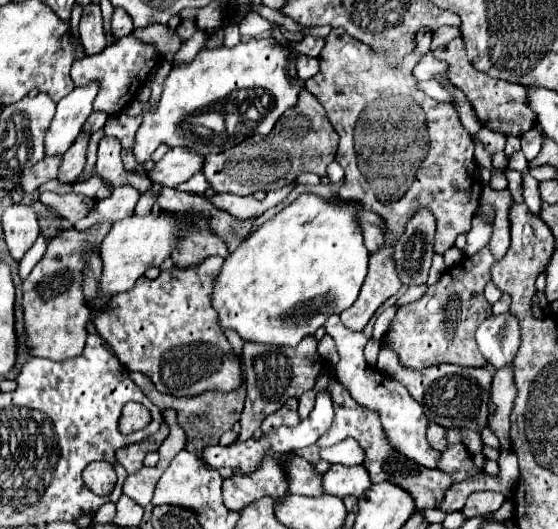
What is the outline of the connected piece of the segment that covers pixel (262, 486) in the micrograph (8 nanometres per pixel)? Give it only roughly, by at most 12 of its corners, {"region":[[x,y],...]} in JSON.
{"region":[[272,452],[256,472],[222,484],[224,504],[244,510],[262,496],[284,496],[288,454]]}

